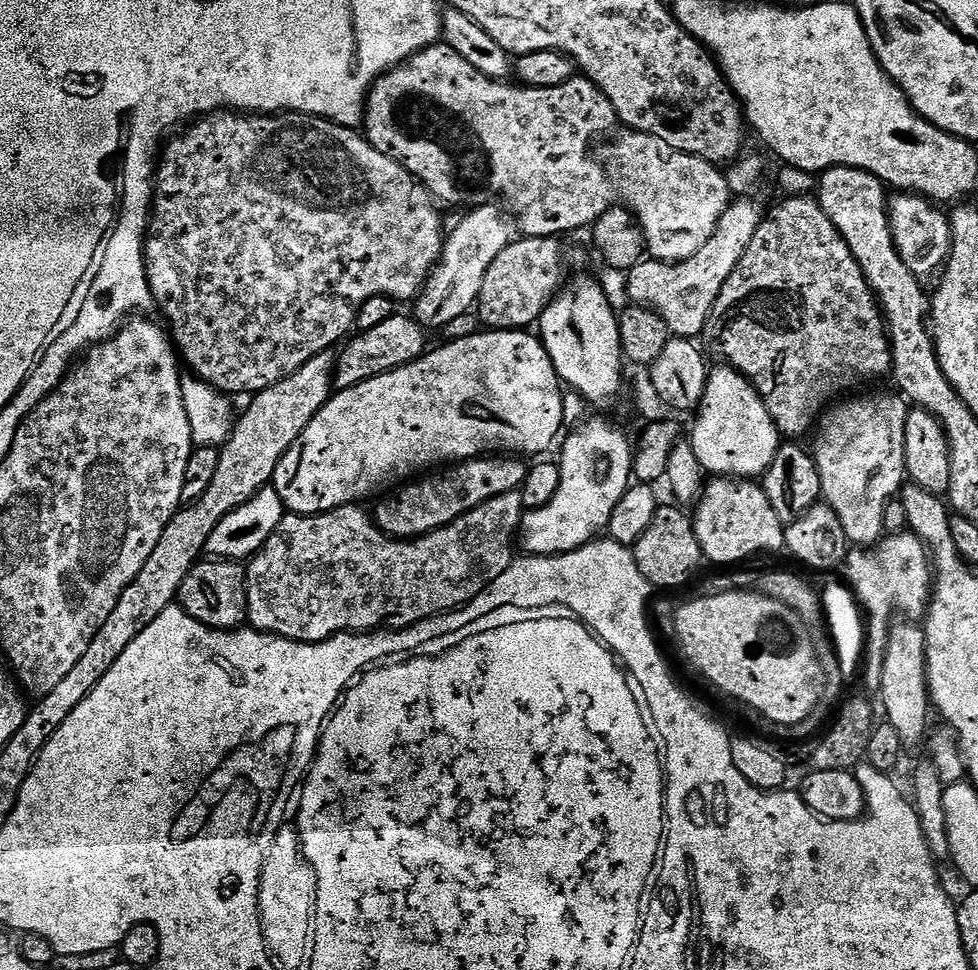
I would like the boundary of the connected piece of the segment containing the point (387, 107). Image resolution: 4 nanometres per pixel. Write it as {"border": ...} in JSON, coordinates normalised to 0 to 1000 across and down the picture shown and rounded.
{"border":[[[453,43],[444,44],[429,54],[424,54],[419,61],[411,63],[404,70],[400,70],[399,73],[388,78],[384,86],[376,93],[370,125],[371,139],[380,147],[382,155],[391,155],[391,159],[395,159],[395,163],[403,163],[403,167],[407,167],[420,181],[424,181],[433,190],[435,196],[442,200],[442,205],[451,211],[479,210],[478,212],[487,212],[492,208],[510,204],[517,211],[519,218],[527,223],[531,238],[536,243],[563,243],[565,245],[576,244],[576,239],[589,239],[592,235],[604,236],[609,227],[617,222],[620,210],[613,207],[613,202],[609,199],[604,184],[601,182],[601,152],[605,147],[608,149],[615,142],[629,137],[631,132],[630,114],[624,101],[620,101],[620,97],[616,97],[616,93],[611,93],[611,89],[607,89],[607,85],[603,85],[595,76],[587,76],[579,85],[561,91],[529,89],[524,85],[502,82],[497,76],[485,72],[485,68],[481,68],[481,64],[476,64],[476,60],[472,60],[459,45]]]}

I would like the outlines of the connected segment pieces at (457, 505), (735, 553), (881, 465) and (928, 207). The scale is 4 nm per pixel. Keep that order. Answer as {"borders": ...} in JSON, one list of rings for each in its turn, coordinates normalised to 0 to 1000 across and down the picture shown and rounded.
{"borders":[[[[507,468],[502,472],[471,474],[438,489],[443,491],[422,494],[390,514],[394,515],[382,527],[383,538],[394,551],[407,557],[422,557],[424,553],[455,544],[472,530],[485,526],[485,522],[493,522],[493,518],[501,513],[527,508],[541,485],[541,479],[535,476],[535,473],[519,468]]],[[[728,493],[721,498],[707,529],[710,551],[714,551],[720,577],[728,581],[753,581],[772,569],[793,569],[802,565],[803,540],[791,530],[787,513],[776,498],[757,493]]],[[[915,407],[883,408],[880,412],[864,411],[859,414],[864,416],[856,415],[850,423],[842,426],[833,446],[835,449],[832,473],[838,490],[838,506],[842,514],[853,526],[853,530],[857,530],[857,538],[861,538],[861,546],[866,551],[868,558],[875,563],[895,562],[905,552],[903,531],[906,522],[910,516],[917,514],[920,504],[926,498],[924,457],[926,431],[930,421],[923,407]]],[[[920,196],[909,205],[908,224],[914,254],[926,278],[930,278],[930,282],[942,291],[956,290],[973,262],[973,228],[970,220],[948,202]]]]}

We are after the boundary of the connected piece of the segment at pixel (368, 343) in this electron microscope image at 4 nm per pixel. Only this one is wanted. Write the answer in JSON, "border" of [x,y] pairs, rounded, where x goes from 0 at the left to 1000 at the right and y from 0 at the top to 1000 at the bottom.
{"border":[[[402,324],[399,328],[395,328],[395,332],[382,336],[382,340],[374,340],[361,345],[347,360],[348,367],[346,363],[342,371],[342,396],[345,401],[361,400],[387,386],[395,386],[399,381],[417,375],[434,366],[436,362],[435,339],[430,338],[420,325],[409,325]]]}

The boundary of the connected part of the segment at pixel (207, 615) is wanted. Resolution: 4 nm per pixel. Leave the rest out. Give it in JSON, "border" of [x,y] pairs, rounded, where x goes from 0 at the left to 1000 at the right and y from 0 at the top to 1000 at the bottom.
{"border":[[[206,576],[186,596],[183,626],[212,647],[241,649],[254,637],[254,591],[248,580],[239,577]]]}

